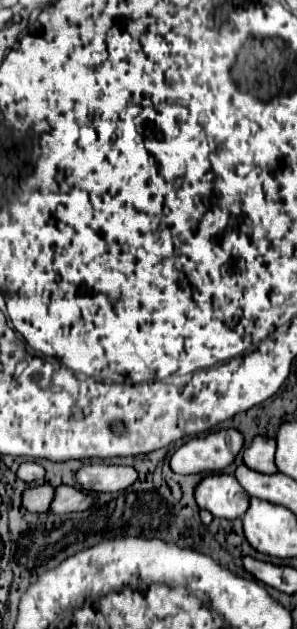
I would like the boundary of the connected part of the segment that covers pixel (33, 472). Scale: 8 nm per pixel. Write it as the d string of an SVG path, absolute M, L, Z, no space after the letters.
M24 461L24 463L20 463L20 467L16 471L16 477L26 481L26 483L34 483L34 481L44 477L44 467L40 467L34 461Z

